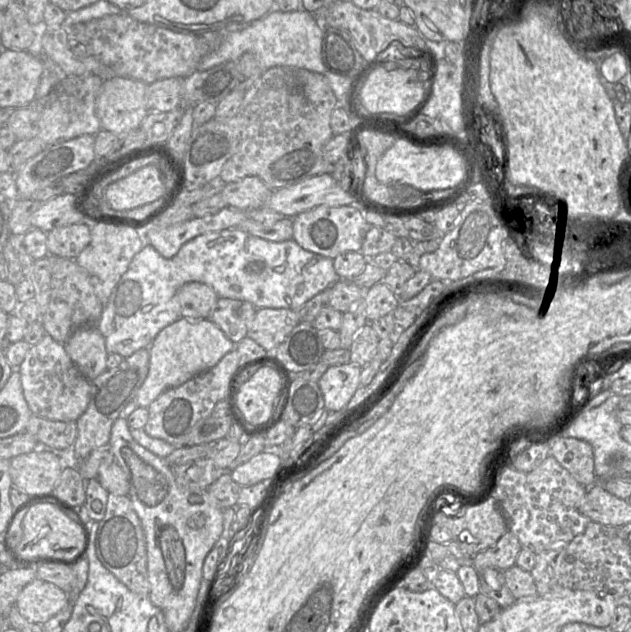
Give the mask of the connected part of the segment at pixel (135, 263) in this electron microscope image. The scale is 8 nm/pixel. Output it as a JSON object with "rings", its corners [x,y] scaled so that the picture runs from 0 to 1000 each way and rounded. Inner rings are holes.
{"rings":[[[382,361],[328,367],[288,388],[271,410],[255,405],[238,386],[227,389],[211,407],[203,427],[193,435],[165,483],[154,508],[154,521],[166,535],[171,560],[185,559],[200,566],[225,551],[236,551],[258,519],[288,502],[281,460],[293,448],[323,448],[350,472],[393,476],[407,489],[450,487],[471,492],[487,476],[537,441],[528,422],[528,410],[483,396],[466,378],[445,383],[425,381],[401,373]]]}

